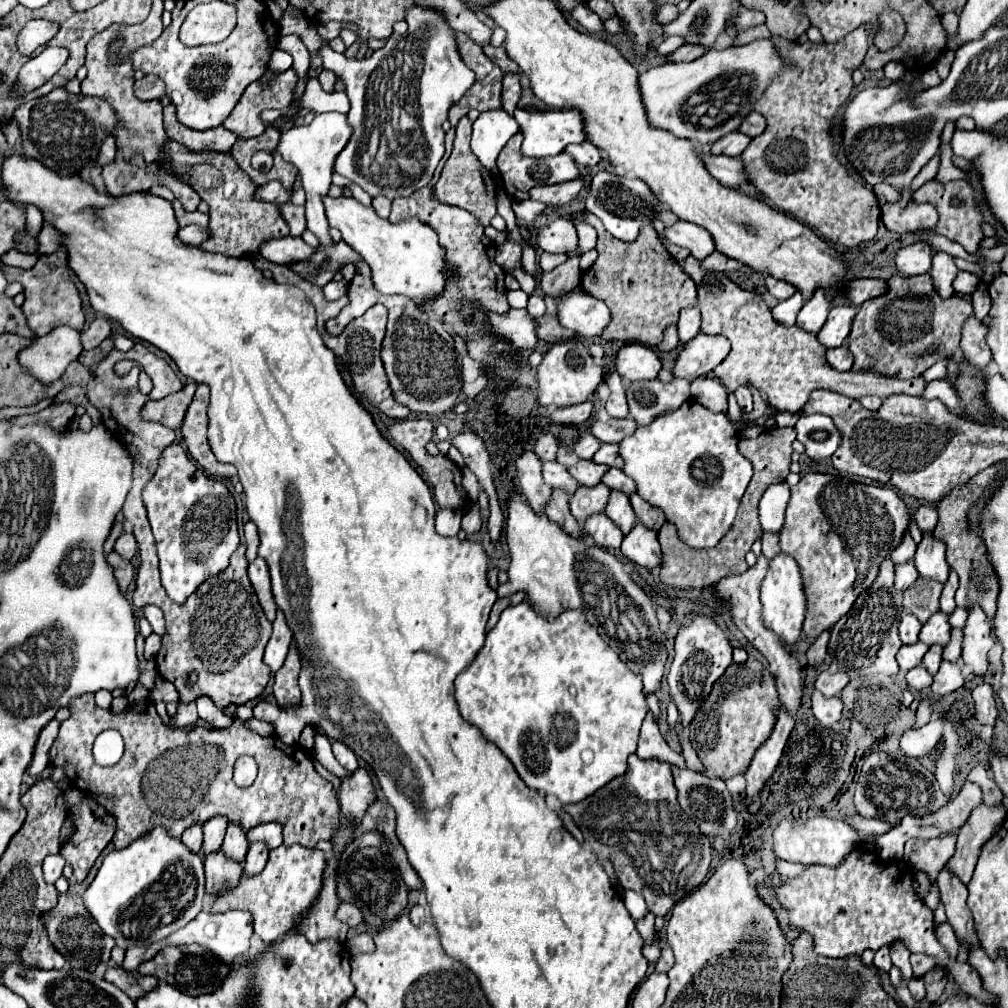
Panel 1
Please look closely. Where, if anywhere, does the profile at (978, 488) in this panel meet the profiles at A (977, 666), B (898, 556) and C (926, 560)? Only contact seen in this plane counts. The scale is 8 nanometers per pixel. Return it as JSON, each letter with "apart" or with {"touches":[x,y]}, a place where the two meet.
{"A":{"touches":[980,609]},"B":"apart","C":{"touches":[945,551]}}

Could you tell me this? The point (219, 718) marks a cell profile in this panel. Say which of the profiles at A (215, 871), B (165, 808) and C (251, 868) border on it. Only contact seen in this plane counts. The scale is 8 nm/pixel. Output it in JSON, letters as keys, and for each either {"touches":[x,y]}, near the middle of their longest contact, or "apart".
{"A":"apart","B":{"touches":[223,727]},"C":"apart"}

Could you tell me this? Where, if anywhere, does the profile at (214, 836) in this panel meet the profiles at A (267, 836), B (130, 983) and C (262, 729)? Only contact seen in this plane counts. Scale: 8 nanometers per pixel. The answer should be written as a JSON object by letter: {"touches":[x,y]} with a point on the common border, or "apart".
{"A":"apart","B":"apart","C":"apart"}

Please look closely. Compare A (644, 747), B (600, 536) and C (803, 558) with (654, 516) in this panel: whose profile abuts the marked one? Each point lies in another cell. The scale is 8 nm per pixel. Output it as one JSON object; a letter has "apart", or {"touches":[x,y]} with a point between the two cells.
{"A":"apart","B":"apart","C":"apart"}

